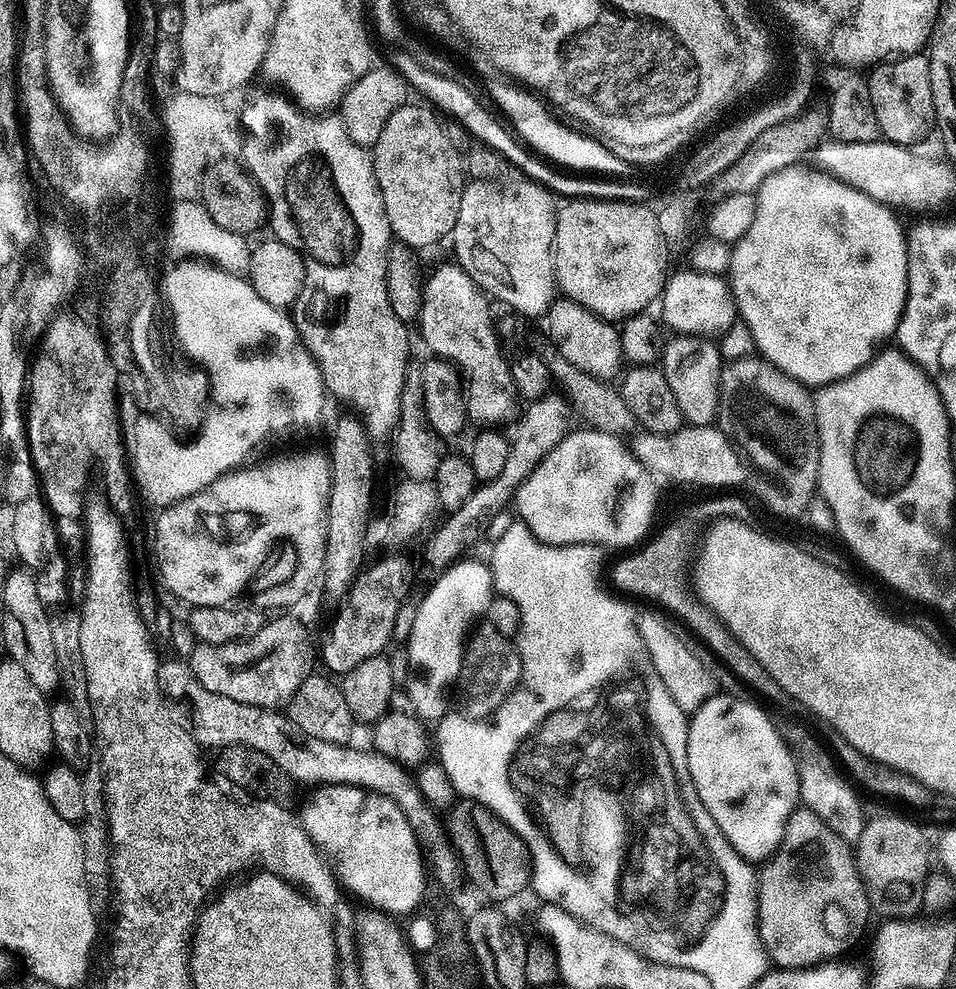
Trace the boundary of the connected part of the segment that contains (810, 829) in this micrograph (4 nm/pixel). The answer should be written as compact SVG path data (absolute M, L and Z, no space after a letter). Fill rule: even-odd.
M800 806L790 814L786 830L778 850L763 861L758 872L756 886L756 921L760 925L760 937L769 961L777 969L814 968L818 964L835 961L847 948L860 940L870 917L870 905L860 871L856 869L856 858L849 841L844 840L818 814Z

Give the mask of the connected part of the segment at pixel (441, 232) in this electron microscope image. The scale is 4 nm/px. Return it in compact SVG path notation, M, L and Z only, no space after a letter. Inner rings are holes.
M409 102L394 110L382 129L382 138L371 149L392 235L413 250L428 248L443 236L451 237L466 183L462 153L450 142L445 125L440 125L441 117L431 107L425 107Z

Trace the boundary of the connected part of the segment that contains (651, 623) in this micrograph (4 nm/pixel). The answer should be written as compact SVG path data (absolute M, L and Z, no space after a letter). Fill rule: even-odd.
M654 608L639 615L637 628L648 652L651 669L656 672L670 696L685 714L691 714L715 695L714 678L707 666L688 648L687 644L660 618ZM652 662L652 665L651 665Z

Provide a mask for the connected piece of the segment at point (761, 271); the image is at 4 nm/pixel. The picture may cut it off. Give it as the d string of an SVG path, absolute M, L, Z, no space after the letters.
M793 166L778 170L770 174L770 178L766 178L762 186L756 189L754 222L750 222L750 230L746 230L746 234L742 234L742 238L731 245L732 257L726 279L728 287L732 289L739 319L746 326L750 326L750 334L754 334L756 352L800 384L819 386L854 374L859 368L871 362L873 356L881 351L885 343L883 340L887 336L888 339L895 337L896 327L904 313L904 303L908 293L908 241L905 225L900 225L900 220L896 217L899 215L888 205L862 194L857 188L840 180L831 172L821 170L816 166L804 167Z

